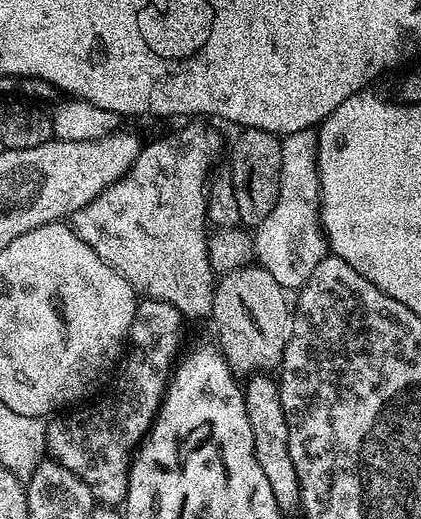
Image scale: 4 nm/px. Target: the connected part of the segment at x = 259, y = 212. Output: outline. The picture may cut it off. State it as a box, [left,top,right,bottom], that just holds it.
[229,129,281,227]

